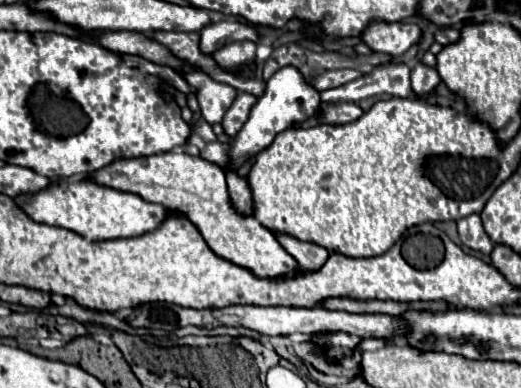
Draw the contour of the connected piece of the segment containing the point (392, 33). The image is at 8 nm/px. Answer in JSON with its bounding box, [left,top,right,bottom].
[361,22,423,56]

